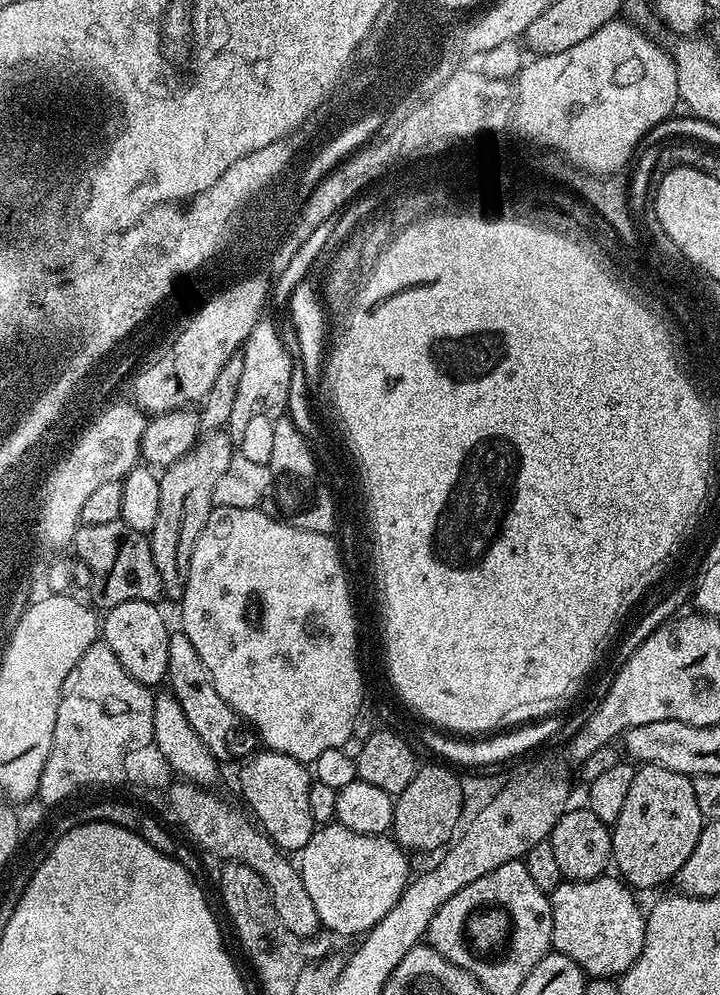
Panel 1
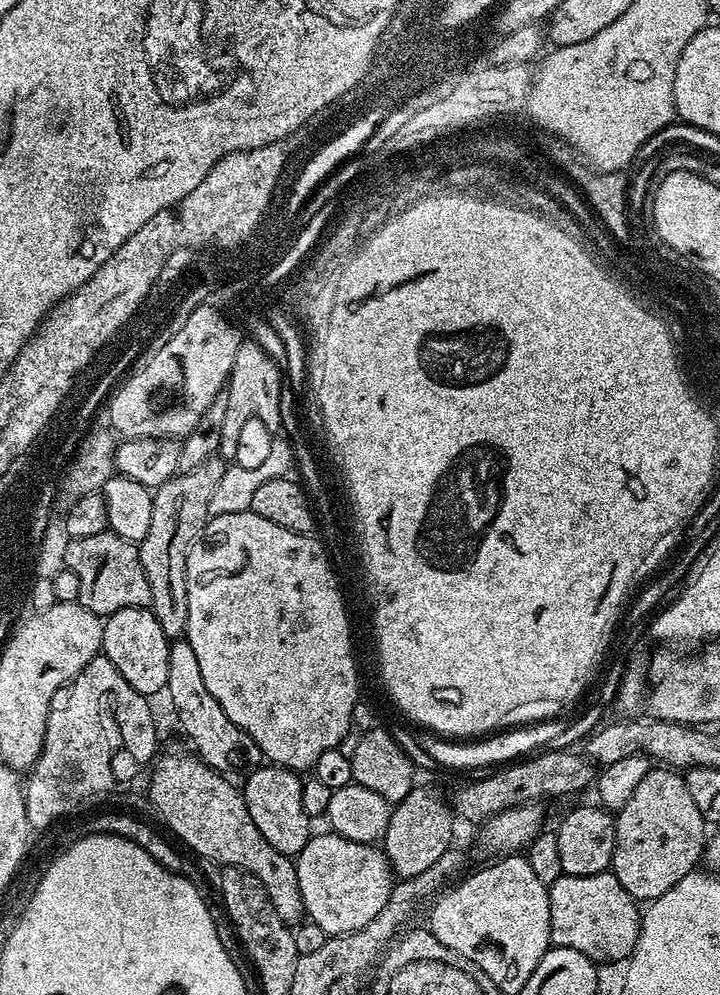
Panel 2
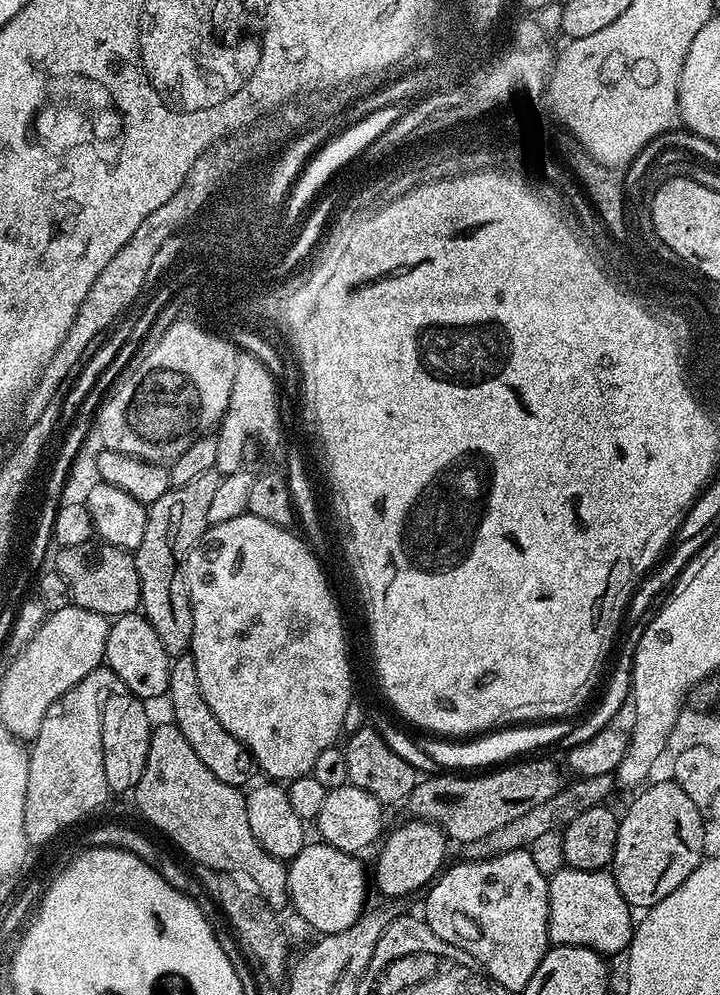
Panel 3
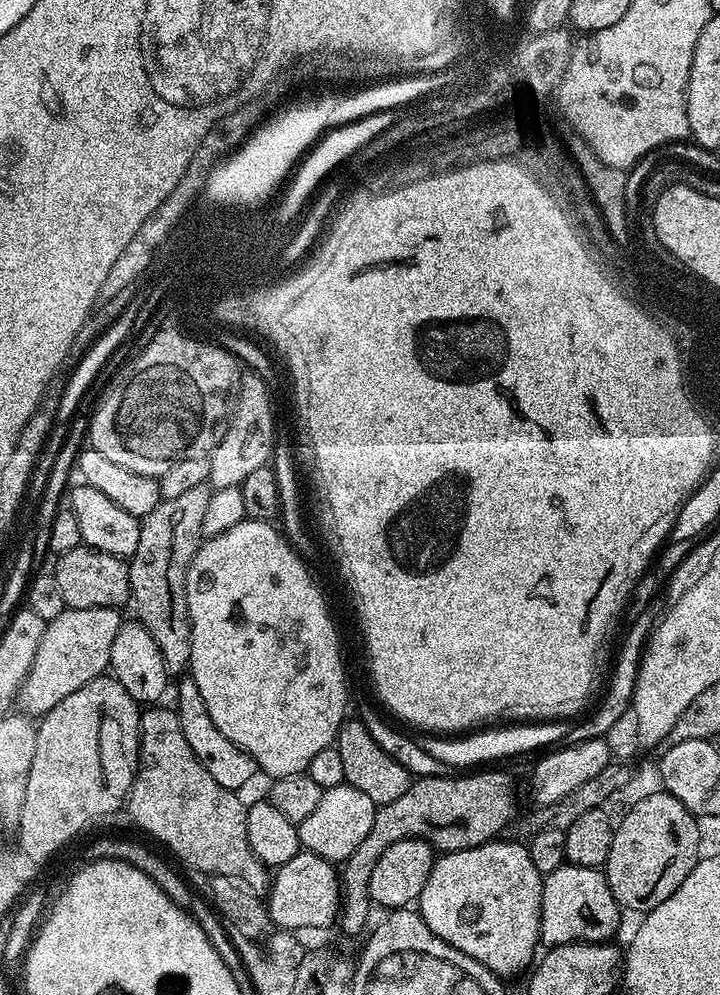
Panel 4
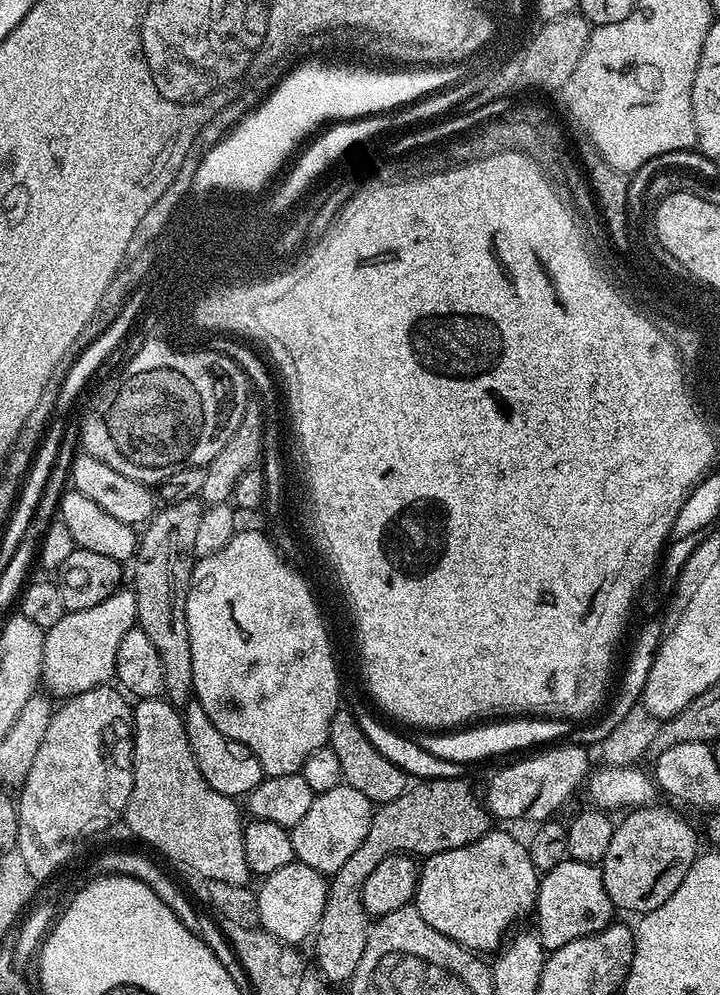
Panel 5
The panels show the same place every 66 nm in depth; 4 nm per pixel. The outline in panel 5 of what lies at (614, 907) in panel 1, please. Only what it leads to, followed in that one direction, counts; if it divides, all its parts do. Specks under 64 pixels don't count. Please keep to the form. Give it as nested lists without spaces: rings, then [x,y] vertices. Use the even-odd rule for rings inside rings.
[[[566,859],[558,862],[554,870],[540,876],[540,889],[536,895],[534,931],[545,950],[560,948],[566,942],[600,932],[614,920],[614,907],[606,888],[603,874],[595,864]]]

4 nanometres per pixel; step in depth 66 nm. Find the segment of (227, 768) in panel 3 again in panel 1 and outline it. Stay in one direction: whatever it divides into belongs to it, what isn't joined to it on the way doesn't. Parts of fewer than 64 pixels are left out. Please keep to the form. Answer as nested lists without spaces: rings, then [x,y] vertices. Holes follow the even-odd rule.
[[[176,630],[169,635],[168,645],[170,658],[166,684],[186,714],[194,732],[220,762],[232,760],[235,756],[251,757],[258,748],[256,730],[228,705],[226,698],[222,698],[218,690],[214,690],[214,682],[206,666],[202,666],[202,658],[198,658],[198,650],[194,650],[194,642],[186,638],[184,631]]]

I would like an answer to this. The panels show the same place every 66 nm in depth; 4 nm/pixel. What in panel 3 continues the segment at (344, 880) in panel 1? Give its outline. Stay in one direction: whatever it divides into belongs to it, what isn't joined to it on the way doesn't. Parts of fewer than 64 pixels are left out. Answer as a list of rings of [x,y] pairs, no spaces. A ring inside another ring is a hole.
[[[323,842],[305,843],[304,849],[290,861],[288,867],[288,899],[291,907],[296,907],[296,912],[312,928],[317,928],[317,933],[327,934],[346,930],[358,922],[358,918],[366,911],[364,899],[370,892],[370,876],[364,873],[364,864],[359,855],[343,852],[334,846]]]

